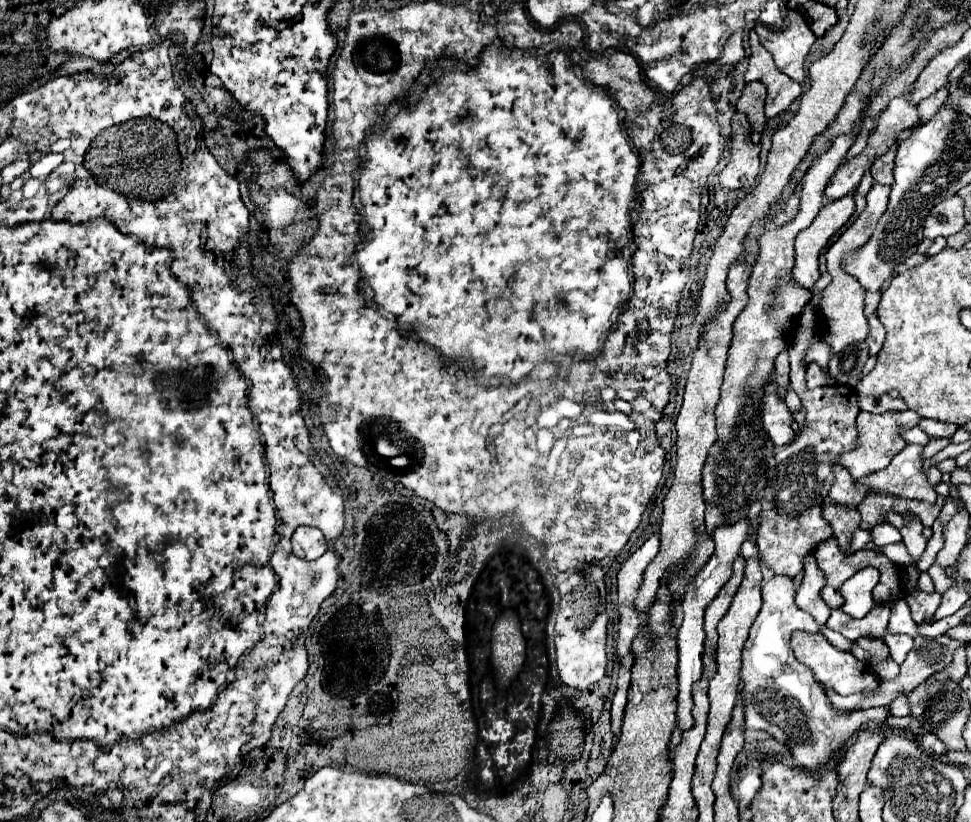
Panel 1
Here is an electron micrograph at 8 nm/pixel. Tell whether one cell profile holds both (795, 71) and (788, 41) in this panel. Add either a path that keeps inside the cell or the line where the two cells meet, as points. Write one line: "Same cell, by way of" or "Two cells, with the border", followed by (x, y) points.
Same cell, by way of (796, 64)

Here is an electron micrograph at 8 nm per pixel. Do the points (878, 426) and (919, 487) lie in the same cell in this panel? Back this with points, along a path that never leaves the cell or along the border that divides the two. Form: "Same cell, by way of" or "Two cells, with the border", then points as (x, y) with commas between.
Two cells, with the border (858, 481), (863, 476), (871, 474), (871, 472), (883, 470), (884, 467), (887, 467), (891, 460), (908, 443)

